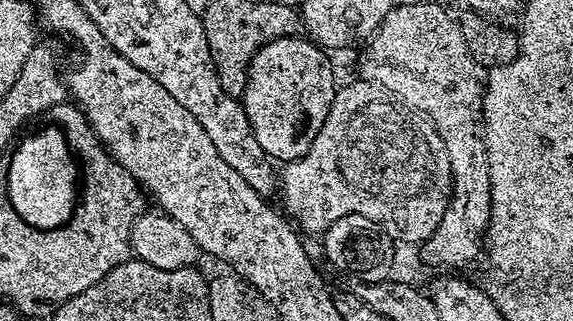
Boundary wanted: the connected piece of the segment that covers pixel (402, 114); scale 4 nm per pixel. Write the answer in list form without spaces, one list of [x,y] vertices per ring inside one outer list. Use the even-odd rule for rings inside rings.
[[[361,78],[355,82],[335,90],[328,117],[320,133],[316,133],[312,149],[308,149],[304,158],[295,159],[281,168],[280,191],[282,187],[285,214],[303,232],[317,233],[325,233],[332,224],[340,221],[340,217],[368,217],[368,221],[382,228],[395,244],[421,245],[432,237],[436,225],[440,225],[440,217],[444,217],[446,211],[451,174],[444,141],[425,115],[396,101],[380,85]]]

